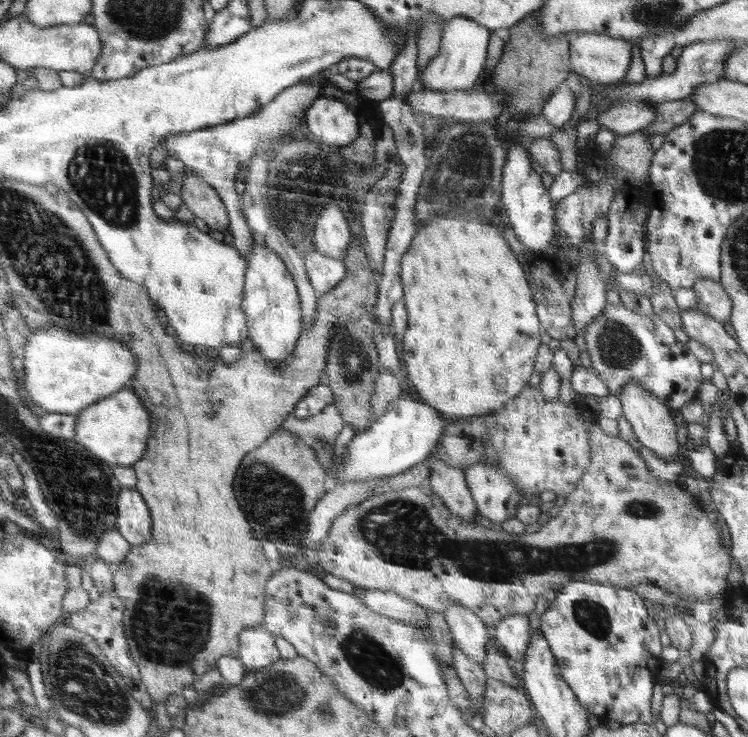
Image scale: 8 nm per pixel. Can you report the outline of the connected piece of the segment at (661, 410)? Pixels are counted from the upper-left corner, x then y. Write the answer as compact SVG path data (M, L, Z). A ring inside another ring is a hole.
M627 382L618 398L622 403L623 417L631 424L632 430L642 447L653 450L658 457L667 462L676 460L680 452L680 444L676 440L676 424L670 416L670 410L649 390L638 386L635 382Z

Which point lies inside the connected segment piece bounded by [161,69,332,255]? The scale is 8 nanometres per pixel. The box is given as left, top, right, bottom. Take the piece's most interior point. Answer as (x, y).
(216, 154)

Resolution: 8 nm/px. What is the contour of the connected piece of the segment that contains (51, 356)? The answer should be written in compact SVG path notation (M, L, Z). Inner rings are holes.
M54 325L35 330L29 336L29 342L25 346L25 376L20 378L20 387L32 400L32 404L40 406L46 412L76 415L91 404L113 395L122 388L128 388L137 367L136 355L121 341L98 335L80 335Z

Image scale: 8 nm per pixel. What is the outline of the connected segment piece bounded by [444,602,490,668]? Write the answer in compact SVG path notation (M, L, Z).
M456 602L450 604L444 615L454 644L466 657L483 668L486 647L490 642L485 622L472 609L464 608Z

